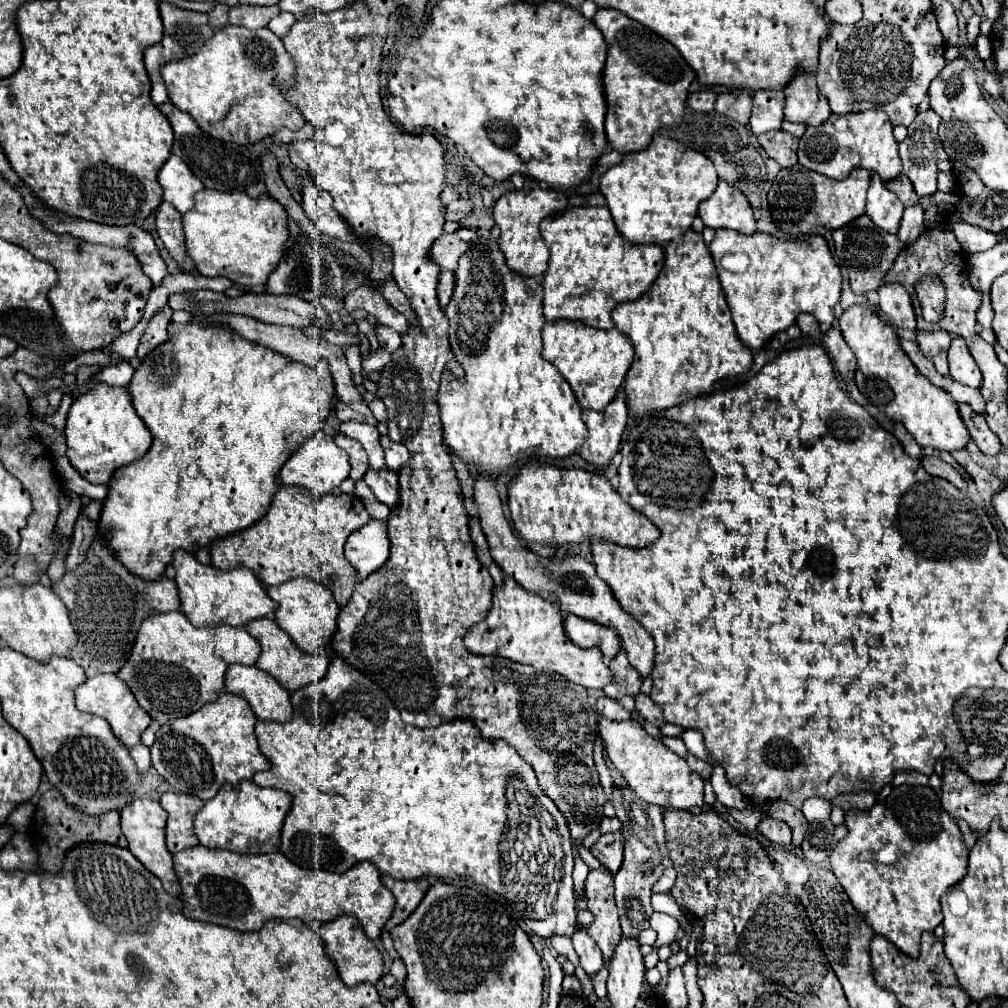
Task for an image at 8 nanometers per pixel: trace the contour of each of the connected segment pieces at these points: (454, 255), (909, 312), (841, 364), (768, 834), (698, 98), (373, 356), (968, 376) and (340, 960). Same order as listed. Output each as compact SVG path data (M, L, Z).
M442 235L434 249L432 249L432 257L434 261L438 261L438 265L442 265L442 269L454 271L458 267L458 259L470 249L470 243L464 243L462 239L458 239L456 235Z
M882 285L882 289L878 289L878 295L880 311L890 325L916 331L916 315L908 291L904 291L900 285Z
M832 327L826 337L824 337L824 347L828 351L828 355L832 357L838 373L840 373L840 379L848 379L848 377L854 377L854 371L856 371L856 357L854 353L850 351L850 347L846 345L840 329Z
M764 817L758 825L758 831L772 843L776 845L790 845L790 839L792 839L792 831L788 829L786 823L778 821L778 819L770 819L770 817Z
M698 91L698 93L692 93L688 97L688 107L692 111L700 111L700 113L710 113L712 107L714 107L714 101L716 101L716 95L712 91Z
M376 349L376 351L368 351L366 355L364 355L364 359L362 359L362 369L366 371L366 373L370 373L370 371L380 371L386 363L390 363L390 353L386 351L386 349Z
M954 337L948 349L948 363L950 363L950 377L962 385L970 387L980 387L982 383L982 373L970 357L970 351L966 349L966 343L960 337Z
M342 915L330 923L324 923L322 929L320 929L320 935L322 939L326 941L326 949L328 953L334 957L334 963L342 977L342 981L348 985L348 987L354 987L358 983L372 983L376 985L378 979L382 977L382 955L380 951L376 949L376 945L364 935L362 931L362 925L356 917L350 917L350 915Z

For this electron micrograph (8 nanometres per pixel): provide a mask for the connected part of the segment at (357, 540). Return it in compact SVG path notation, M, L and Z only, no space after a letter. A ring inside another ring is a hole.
M370 519L364 527L354 531L346 541L344 555L358 569L360 579L374 573L374 569L380 569L386 563L386 557L390 557L386 521Z

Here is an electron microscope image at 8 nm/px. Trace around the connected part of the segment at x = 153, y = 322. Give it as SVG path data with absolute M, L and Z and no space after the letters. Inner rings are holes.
M166 305L164 309L160 309L148 323L140 345L138 345L138 359L144 359L146 353L150 353L154 347L158 347L160 343L164 343L168 339L168 323L172 317L172 309Z

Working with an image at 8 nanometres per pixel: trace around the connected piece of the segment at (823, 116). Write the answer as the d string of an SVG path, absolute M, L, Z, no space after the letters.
M808 73L798 75L790 85L784 89L786 95L786 121L802 123L806 127L818 127L822 125L832 113L826 105L826 97L818 93L816 77L810 77Z

